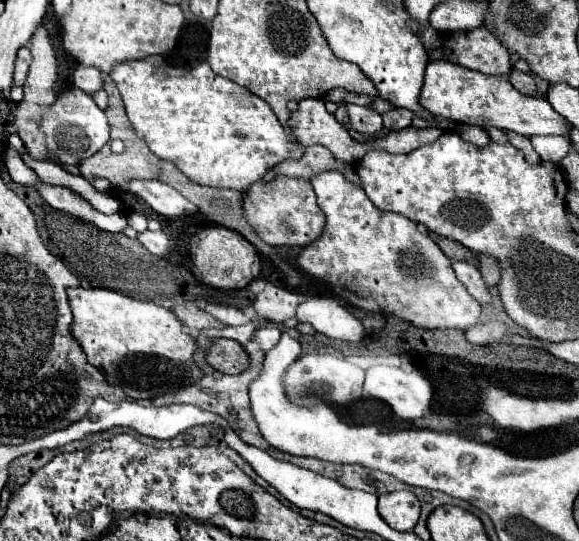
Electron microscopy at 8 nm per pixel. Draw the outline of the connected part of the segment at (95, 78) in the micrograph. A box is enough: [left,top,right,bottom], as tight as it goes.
[74,66,102,94]

